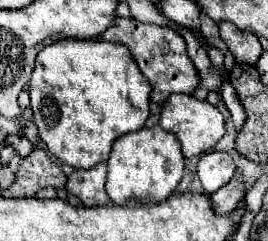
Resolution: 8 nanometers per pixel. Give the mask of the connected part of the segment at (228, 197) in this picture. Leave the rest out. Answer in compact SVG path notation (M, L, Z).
M233 176L229 184L219 188L217 192L213 192L209 198L211 198L211 206L217 214L227 214L237 208L237 202L243 196L245 196L245 190L241 188L241 180L239 180L239 176Z

